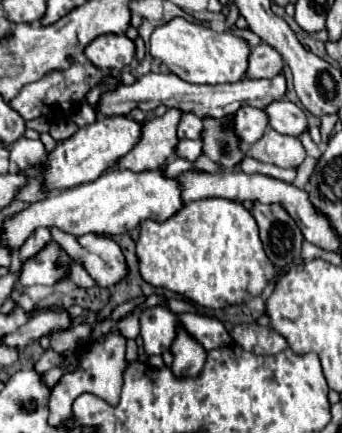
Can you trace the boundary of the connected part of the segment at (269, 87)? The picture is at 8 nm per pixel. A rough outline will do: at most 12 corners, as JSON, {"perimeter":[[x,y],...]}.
{"perimeter":[[149,73],[99,99],[101,115],[159,105],[223,117],[285,95],[285,75],[195,85]]}

